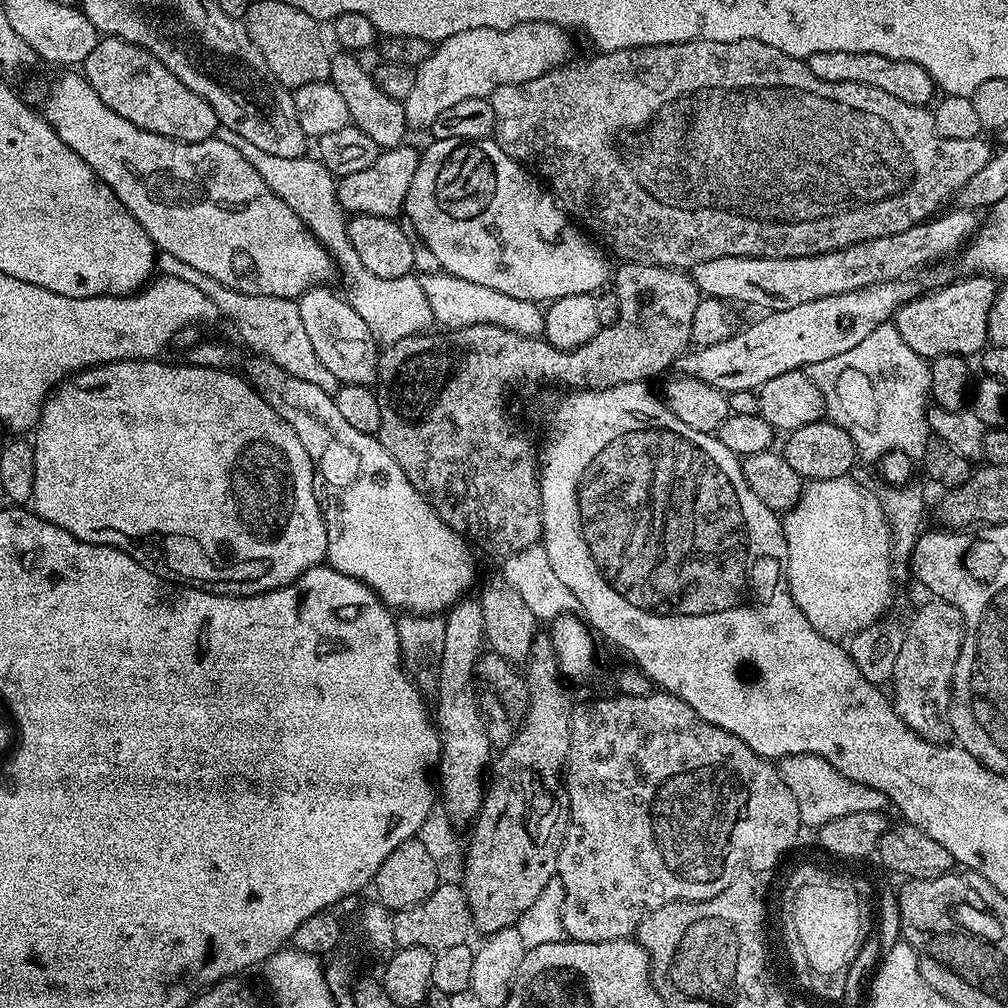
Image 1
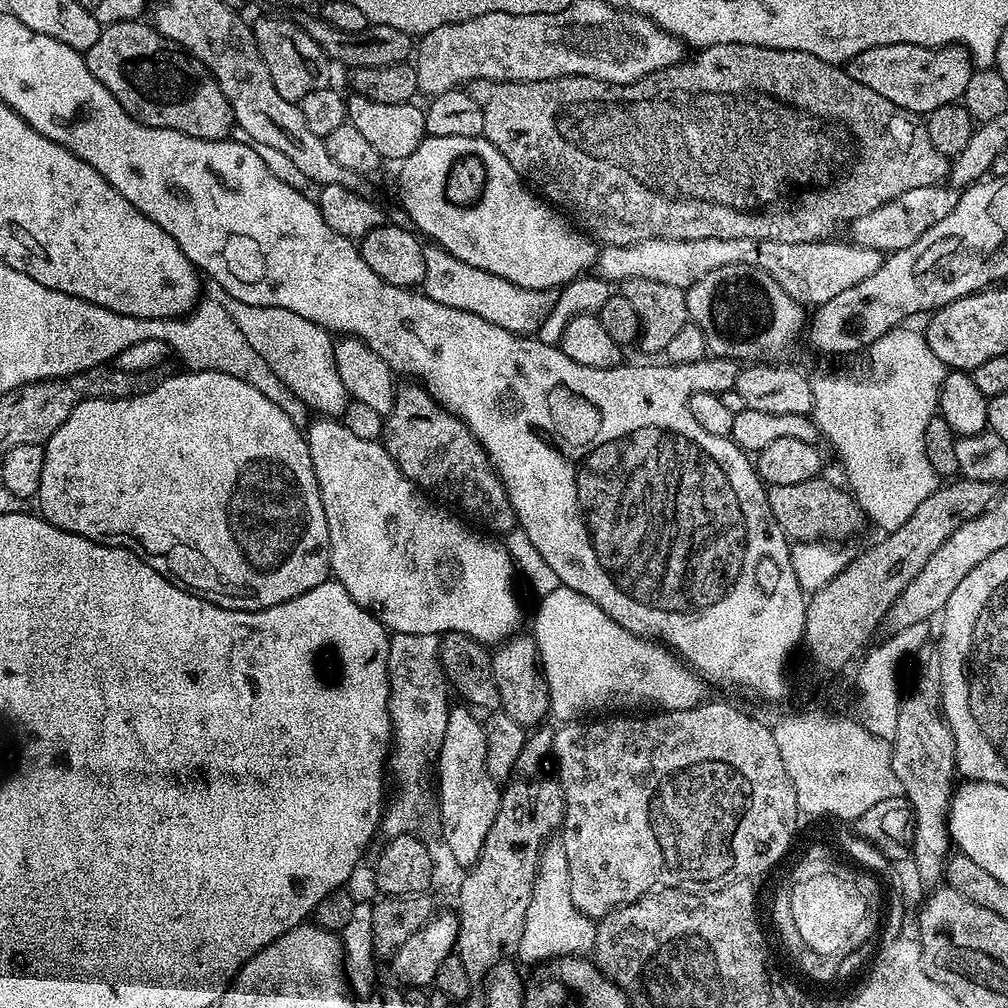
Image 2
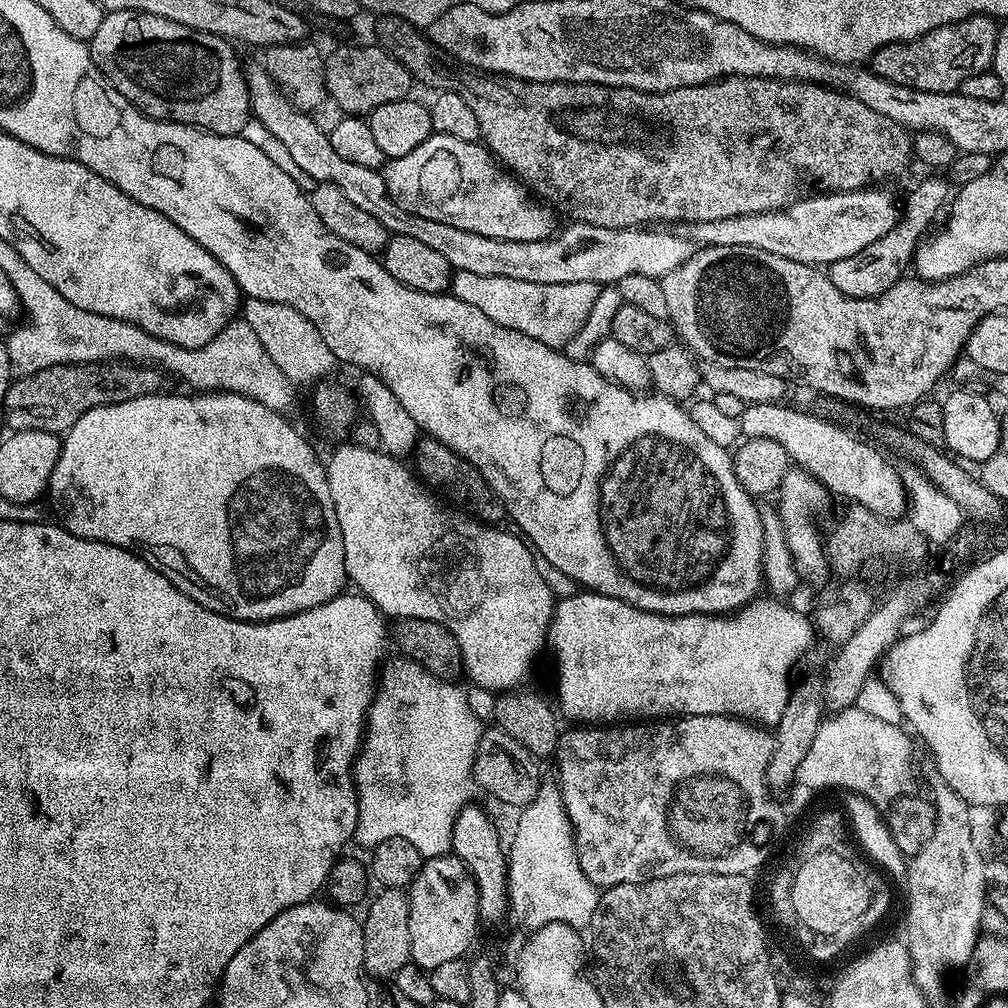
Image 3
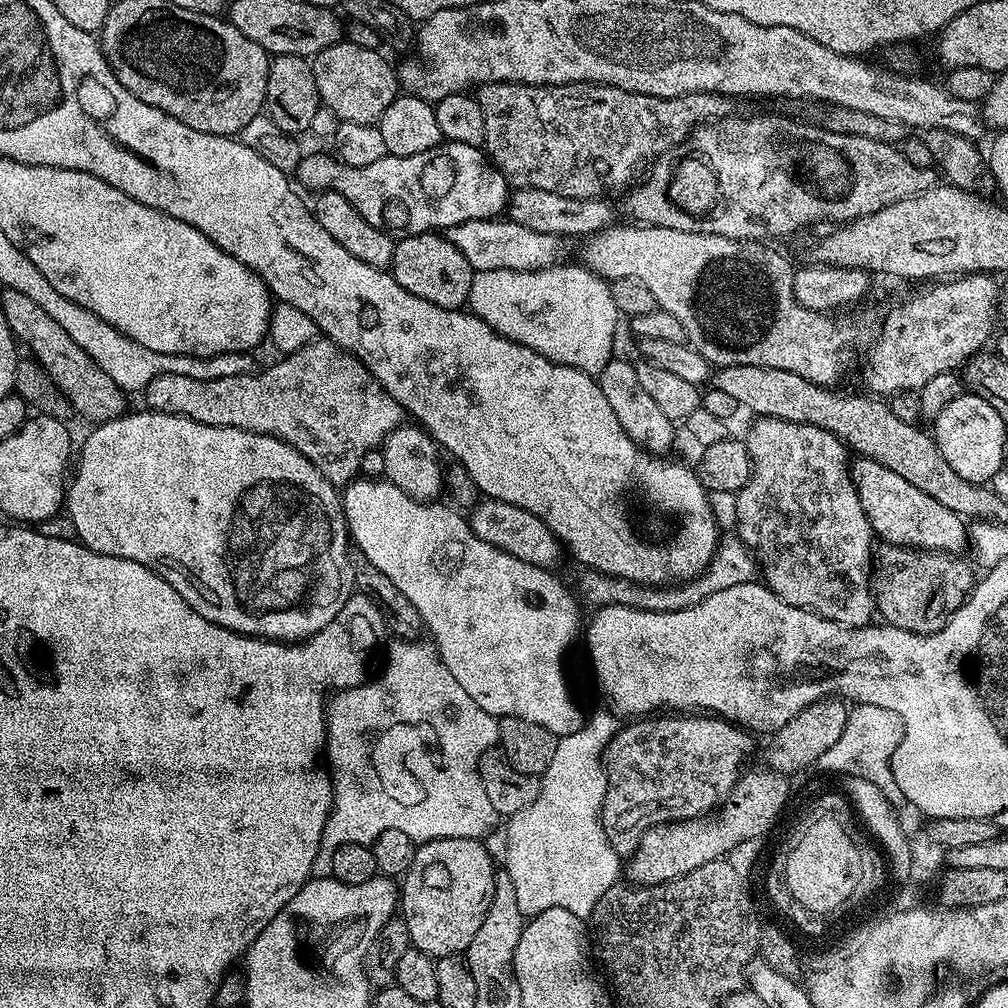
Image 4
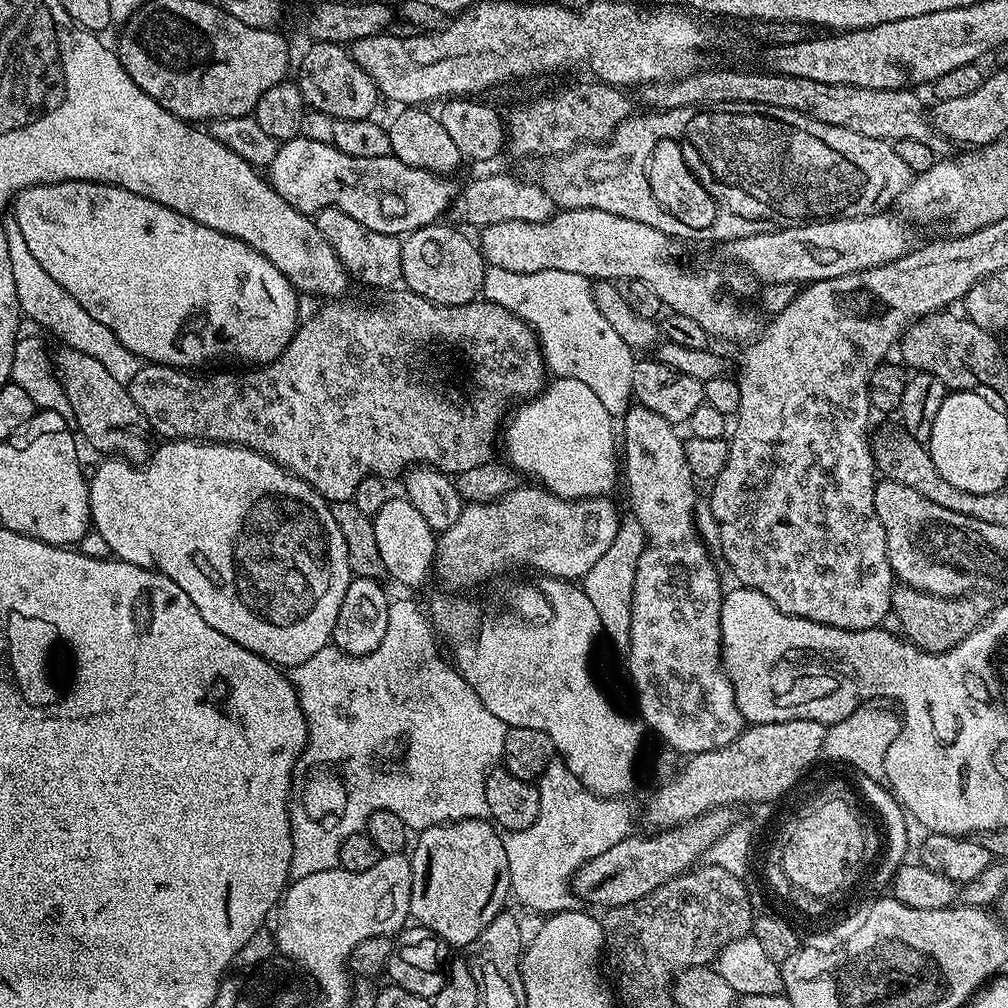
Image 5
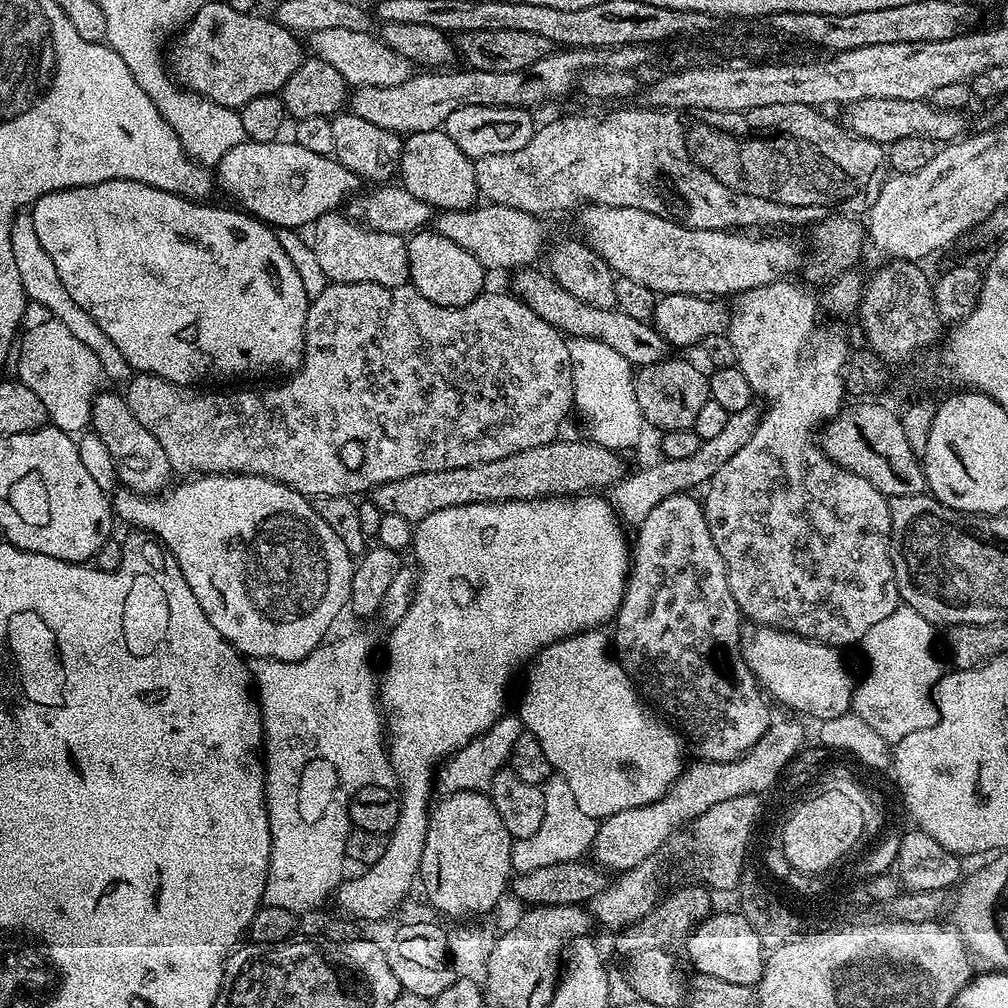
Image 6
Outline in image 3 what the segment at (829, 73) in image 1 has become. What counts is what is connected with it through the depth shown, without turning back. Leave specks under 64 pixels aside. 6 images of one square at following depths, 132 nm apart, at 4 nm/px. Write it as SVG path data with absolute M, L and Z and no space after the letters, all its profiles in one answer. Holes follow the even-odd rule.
M967 16L952 24L943 24L913 40L903 40L897 44L887 44L870 57L870 67L874 74L923 92L954 92L970 74L978 74L991 69L994 58L998 24L990 16Z

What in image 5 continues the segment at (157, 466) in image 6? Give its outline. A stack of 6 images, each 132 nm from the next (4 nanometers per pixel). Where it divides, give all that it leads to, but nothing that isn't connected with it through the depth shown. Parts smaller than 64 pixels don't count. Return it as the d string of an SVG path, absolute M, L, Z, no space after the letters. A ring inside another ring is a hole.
M63 346L57 349L54 352L55 377L70 402L75 427L80 427L79 435L88 439L90 447L104 452L100 454L115 454L133 465L143 465L150 455L148 440L144 437L149 427L138 406L134 406L134 398L130 398L127 387L112 377L102 362L90 358L90 354Z

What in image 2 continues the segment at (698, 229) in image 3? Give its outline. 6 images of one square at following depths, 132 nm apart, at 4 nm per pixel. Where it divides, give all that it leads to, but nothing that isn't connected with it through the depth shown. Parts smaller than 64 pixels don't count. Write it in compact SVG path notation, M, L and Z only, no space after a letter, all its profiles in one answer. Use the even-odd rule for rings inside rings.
M944 182L930 186L918 186L918 190L906 190L906 194L878 206L878 210L870 214L862 214L862 218L853 220L850 225L851 243L870 246L885 254L902 250L910 246L910 242L918 242L918 238L922 238L922 234L926 234L930 226L942 222L942 218L946 218L946 214L954 210L959 197L960 192Z

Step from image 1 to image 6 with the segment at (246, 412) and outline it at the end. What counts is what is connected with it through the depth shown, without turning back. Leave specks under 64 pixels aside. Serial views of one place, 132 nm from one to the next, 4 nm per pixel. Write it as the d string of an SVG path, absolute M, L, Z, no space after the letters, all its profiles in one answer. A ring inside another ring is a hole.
M200 474L195 478L188 478L185 484L177 483L169 487L158 496L138 496L134 492L120 490L111 497L112 506L117 517L120 516L126 523L132 524L137 529L143 530L156 537L169 552L175 556L182 574L186 578L186 586L194 590L194 598L198 598L198 606L210 618L210 626L222 634L226 642L230 642L236 647L236 651L245 658L257 656L258 658L278 658L286 662L294 662L306 658L314 649L325 643L328 631L332 628L332 623L340 616L343 608L349 607L352 595L350 586L352 585L352 569L354 567L354 558L342 546L342 538L318 518L314 510L312 500L304 496L301 492L295 492L293 488L287 488L277 480L267 480L264 476L241 476L239 474Z

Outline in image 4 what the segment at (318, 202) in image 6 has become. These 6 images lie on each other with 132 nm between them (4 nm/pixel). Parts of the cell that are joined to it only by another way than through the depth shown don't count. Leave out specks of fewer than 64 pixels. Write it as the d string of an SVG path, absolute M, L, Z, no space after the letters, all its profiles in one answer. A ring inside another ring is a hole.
M453 140L441 142L433 151L422 154L386 155L378 158L378 162L361 168L346 166L332 154L328 156L305 155L294 176L297 181L300 179L306 187L313 188L313 193L330 191L342 194L342 198L346 198L346 202L350 202L354 210L358 210L358 214L362 214L362 218L370 222L370 226L378 226L389 233L404 236L447 230L471 220L495 220L507 209L510 199L508 179L496 169L495 164L488 159L487 155L480 148Z

